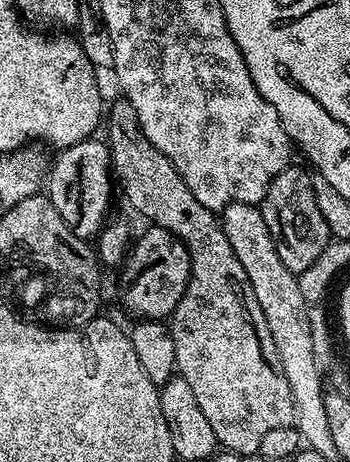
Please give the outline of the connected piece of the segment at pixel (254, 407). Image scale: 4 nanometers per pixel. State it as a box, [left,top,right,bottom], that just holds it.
[106,101,296,436]

